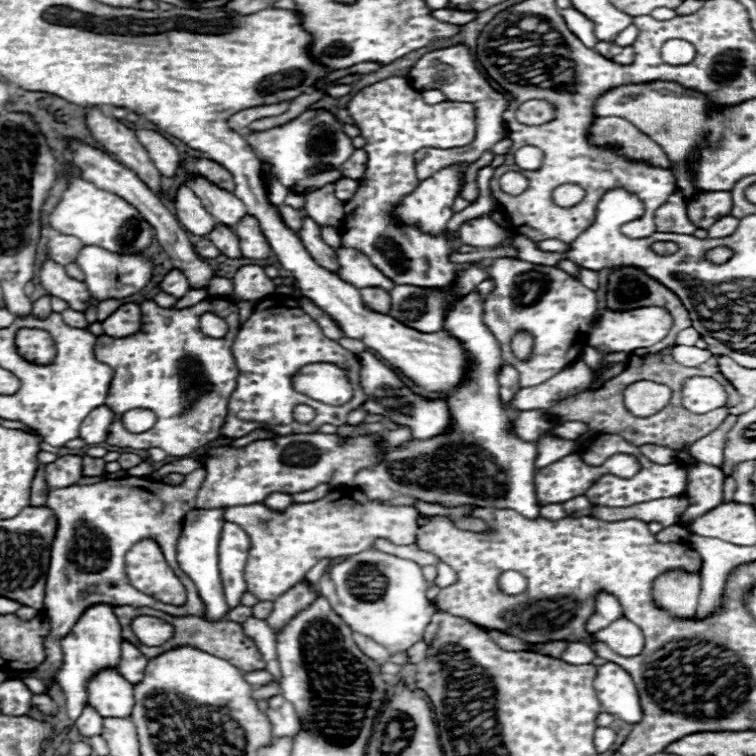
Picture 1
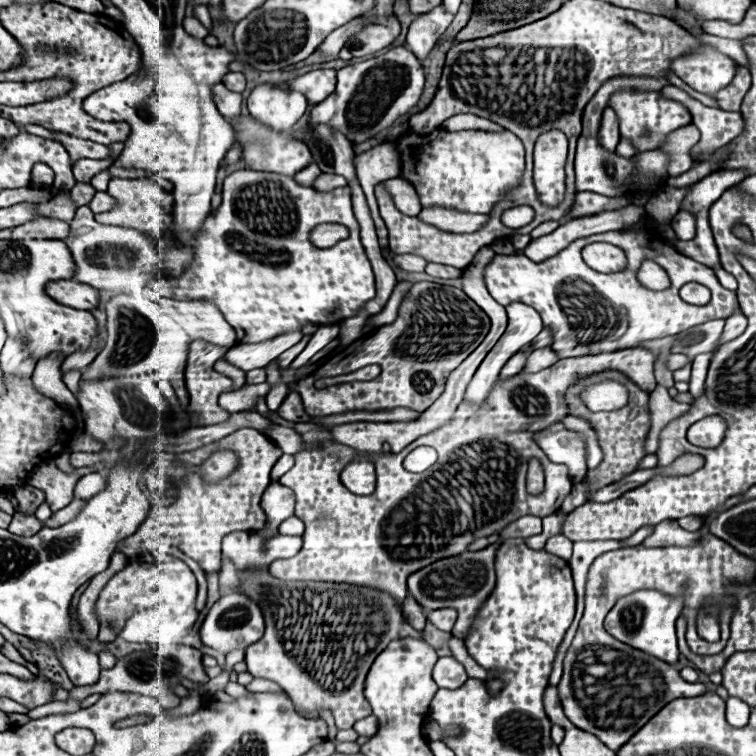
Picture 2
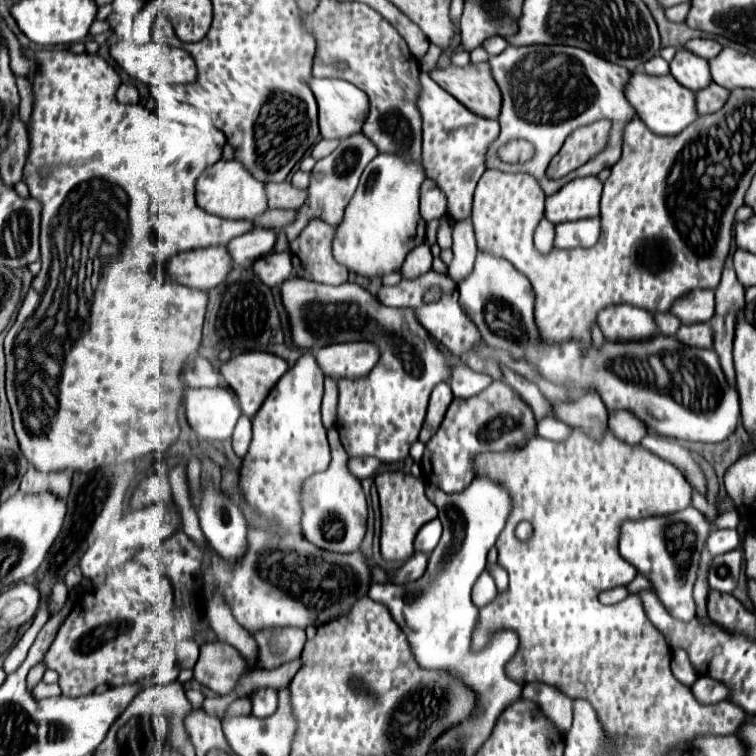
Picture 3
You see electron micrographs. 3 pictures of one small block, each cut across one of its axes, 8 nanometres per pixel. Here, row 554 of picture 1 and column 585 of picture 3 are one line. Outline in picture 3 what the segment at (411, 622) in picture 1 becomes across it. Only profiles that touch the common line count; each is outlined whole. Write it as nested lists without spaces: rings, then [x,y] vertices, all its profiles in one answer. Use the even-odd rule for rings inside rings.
[[[484,252],[478,254],[472,274],[458,284],[458,292],[460,306],[480,330],[486,346],[506,350],[514,358],[526,358],[554,384],[572,384],[572,400],[580,398],[588,388],[596,388],[608,414],[614,410],[628,410],[640,418],[648,430],[690,442],[722,442],[738,424],[738,392],[726,382],[714,350],[686,348],[686,344],[680,344],[674,336],[664,334],[656,334],[652,340],[632,342],[604,340],[604,348],[592,344],[588,356],[580,356],[578,340],[548,346],[540,340],[534,322],[534,292],[526,276],[508,260]],[[618,360],[620,368],[616,368]],[[656,364],[666,368],[666,376],[662,376],[662,370],[656,368]],[[616,372],[622,372],[622,378]],[[676,392],[678,400],[674,398]]]

